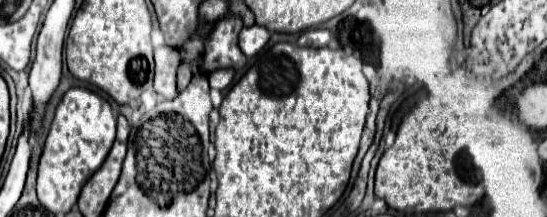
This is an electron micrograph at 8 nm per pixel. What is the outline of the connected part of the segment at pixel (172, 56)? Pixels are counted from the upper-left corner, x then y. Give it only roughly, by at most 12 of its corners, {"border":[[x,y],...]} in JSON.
{"border":[[161,45],[155,49],[155,91],[177,97],[175,73],[181,55]]}

